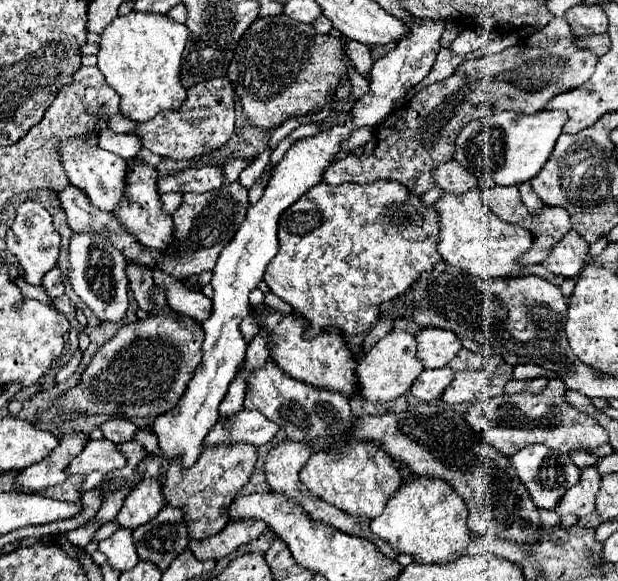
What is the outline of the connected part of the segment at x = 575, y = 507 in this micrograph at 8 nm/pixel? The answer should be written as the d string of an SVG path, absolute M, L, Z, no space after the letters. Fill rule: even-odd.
M596 466L584 468L580 474L580 482L566 492L566 496L560 500L560 504L554 512L558 516L566 516L566 514L588 516L588 514L592 514L596 510L594 498L598 492L598 484L600 484L600 474L598 474Z

